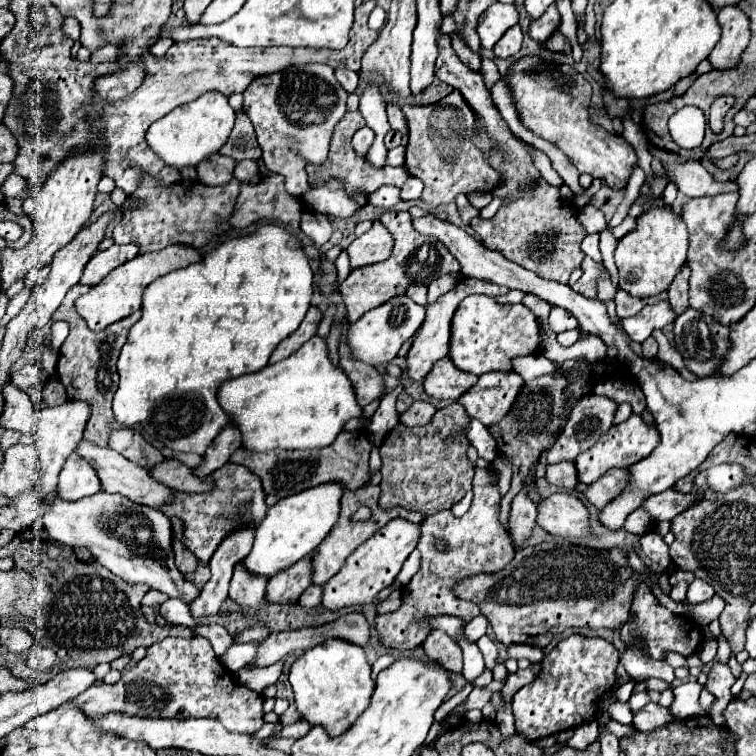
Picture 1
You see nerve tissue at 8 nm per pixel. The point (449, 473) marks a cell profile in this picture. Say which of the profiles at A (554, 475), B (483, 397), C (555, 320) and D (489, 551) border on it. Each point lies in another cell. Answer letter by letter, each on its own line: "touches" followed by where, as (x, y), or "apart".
A: apart
B: touches (464, 408)
C: apart
D: touches (437, 512)

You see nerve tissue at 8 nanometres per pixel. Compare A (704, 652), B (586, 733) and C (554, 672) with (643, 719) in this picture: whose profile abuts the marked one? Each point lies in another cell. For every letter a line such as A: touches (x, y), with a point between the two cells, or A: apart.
A: apart
B: apart
C: apart

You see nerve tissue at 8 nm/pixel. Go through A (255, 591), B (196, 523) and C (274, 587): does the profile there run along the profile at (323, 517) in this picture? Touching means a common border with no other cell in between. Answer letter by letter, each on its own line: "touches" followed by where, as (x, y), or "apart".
A: touches (252, 572)
B: touches (263, 518)
C: touches (290, 567)

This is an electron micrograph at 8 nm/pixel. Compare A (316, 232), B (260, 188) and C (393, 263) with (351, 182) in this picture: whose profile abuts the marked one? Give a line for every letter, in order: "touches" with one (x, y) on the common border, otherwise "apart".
A: apart
B: apart
C: apart

